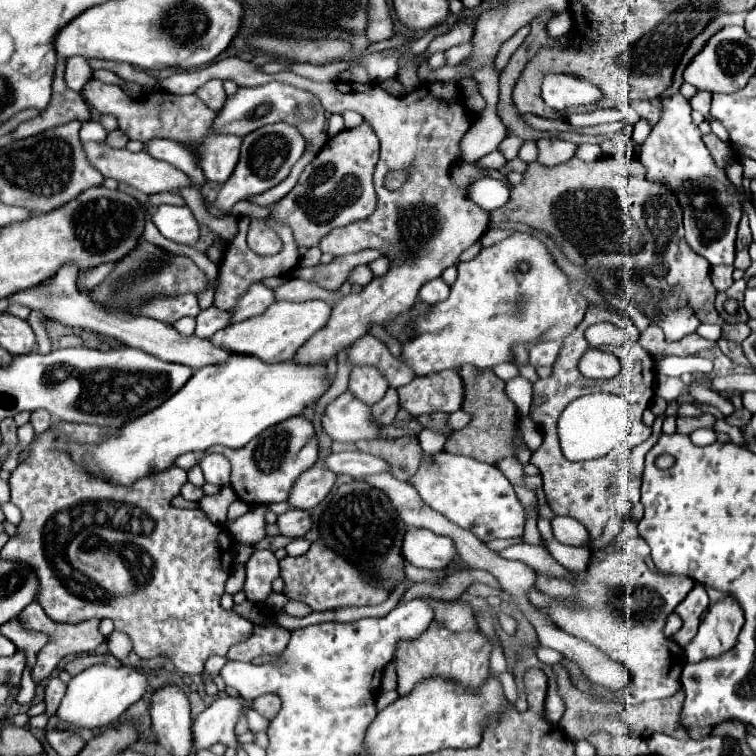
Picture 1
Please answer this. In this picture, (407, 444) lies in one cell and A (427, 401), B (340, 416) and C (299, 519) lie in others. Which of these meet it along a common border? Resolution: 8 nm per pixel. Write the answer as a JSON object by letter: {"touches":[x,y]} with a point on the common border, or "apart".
{"A":"apart","B":{"touches":[368,439]},"C":"apart"}

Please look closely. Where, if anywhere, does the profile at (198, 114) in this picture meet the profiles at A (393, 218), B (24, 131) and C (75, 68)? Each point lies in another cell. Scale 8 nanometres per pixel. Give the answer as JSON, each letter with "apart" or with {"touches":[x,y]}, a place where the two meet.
{"A":{"touches":[175,93]},"B":{"touches":[85,100]},"C":{"touches":[86,83]}}

